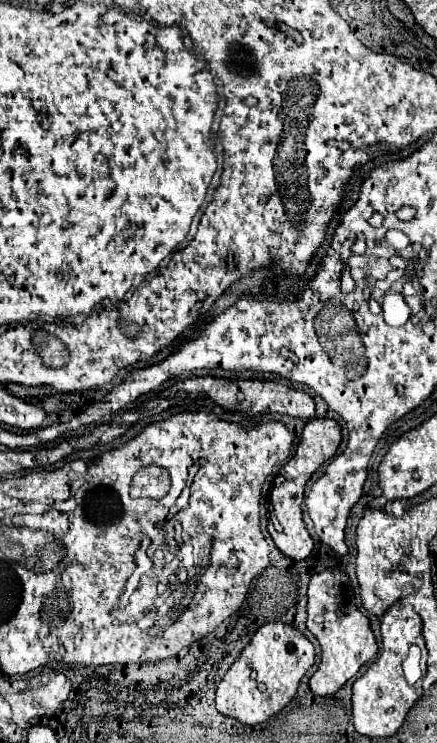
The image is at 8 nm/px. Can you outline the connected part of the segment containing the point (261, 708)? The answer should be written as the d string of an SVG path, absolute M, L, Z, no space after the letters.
M267 623L253 635L251 643L225 673L215 693L215 709L247 725L263 723L295 697L301 677L313 663L315 649L301 631L283 623Z

